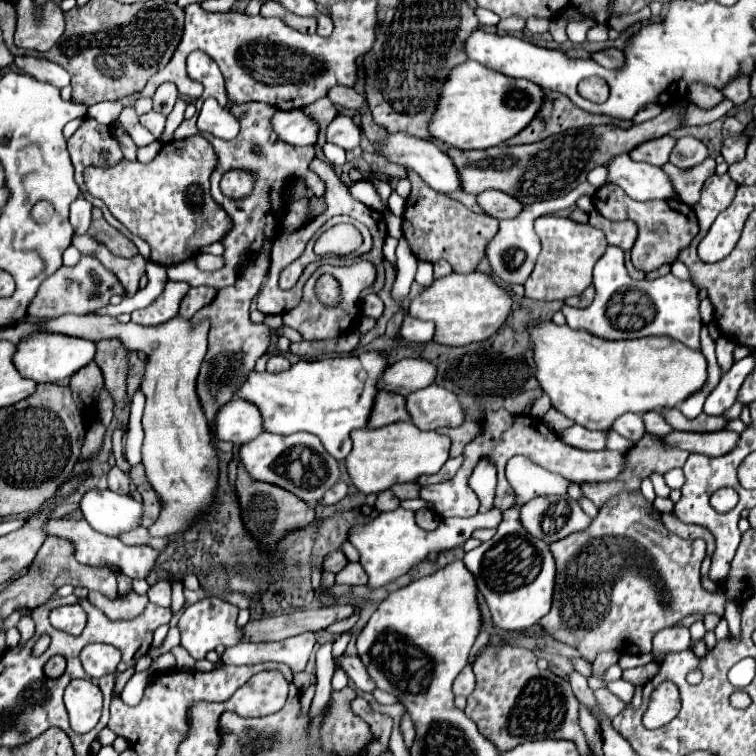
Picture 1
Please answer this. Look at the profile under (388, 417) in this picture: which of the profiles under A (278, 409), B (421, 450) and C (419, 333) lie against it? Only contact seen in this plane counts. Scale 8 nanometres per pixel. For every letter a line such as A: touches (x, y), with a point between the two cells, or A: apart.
A: touches (373, 409)
B: touches (388, 424)
C: apart

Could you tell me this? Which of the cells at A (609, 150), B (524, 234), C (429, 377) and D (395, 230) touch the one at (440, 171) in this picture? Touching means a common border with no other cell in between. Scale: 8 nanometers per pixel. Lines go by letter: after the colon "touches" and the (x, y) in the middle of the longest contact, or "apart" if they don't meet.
A: touches (454, 163)
B: apart
C: apart
D: apart

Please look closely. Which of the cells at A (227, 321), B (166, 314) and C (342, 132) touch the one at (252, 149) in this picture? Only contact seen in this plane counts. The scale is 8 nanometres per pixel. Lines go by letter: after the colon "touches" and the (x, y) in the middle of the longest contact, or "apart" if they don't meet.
A: touches (232, 284)
B: touches (181, 281)
C: apart

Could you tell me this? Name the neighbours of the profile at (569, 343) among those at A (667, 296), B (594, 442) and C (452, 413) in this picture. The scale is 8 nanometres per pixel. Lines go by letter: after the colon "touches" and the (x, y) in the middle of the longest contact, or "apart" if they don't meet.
A: touches (632, 338)
B: touches (589, 429)
C: apart

